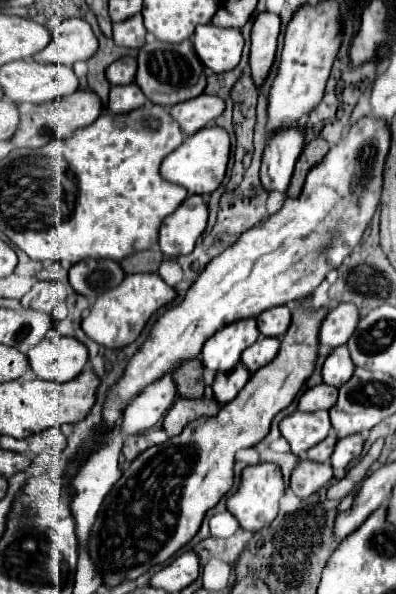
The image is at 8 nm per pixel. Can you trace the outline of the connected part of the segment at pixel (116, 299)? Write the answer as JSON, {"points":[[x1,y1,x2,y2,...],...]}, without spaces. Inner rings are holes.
{"points":[[129,274,125,276,125,282,121,282,121,286,109,290,109,294,101,294,101,298,95,300,89,314,83,318,83,332,97,344,103,344,107,348,123,348,135,342,149,318,159,308,171,304,175,296,175,290,167,286,159,274]]}

